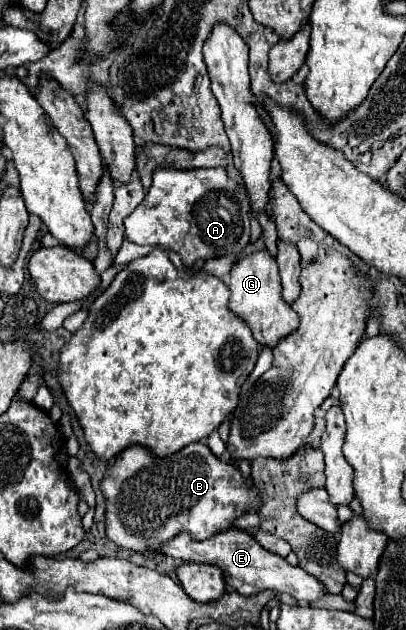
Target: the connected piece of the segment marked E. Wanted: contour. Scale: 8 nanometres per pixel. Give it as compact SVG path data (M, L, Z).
M229 528L223 534L215 534L203 542L193 542L191 536L185 532L175 536L161 552L185 562L203 562L219 566L223 570L227 586L231 586L243 596L253 596L263 590L275 590L293 596L297 604L309 604L327 594L321 582L317 582L317 578L311 578L311 574L307 574L301 566L291 566L283 556L265 550L249 532L239 528Z

